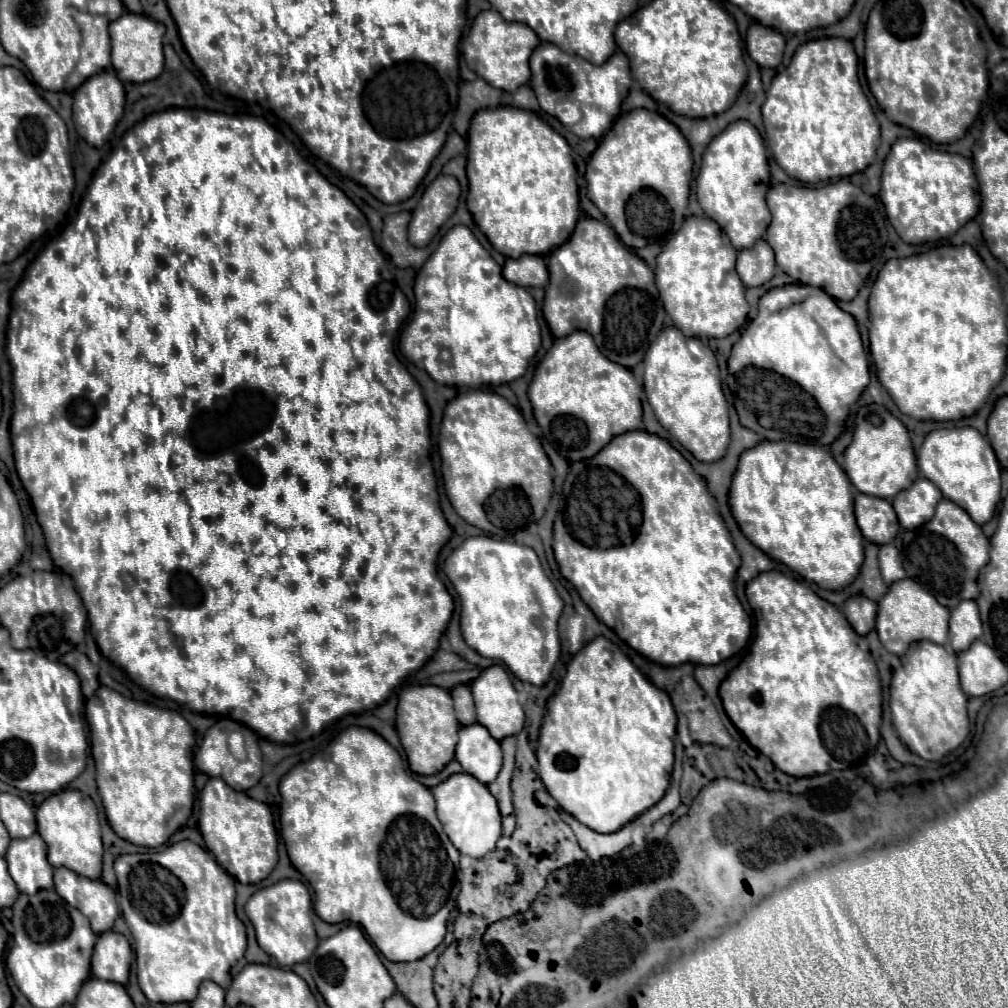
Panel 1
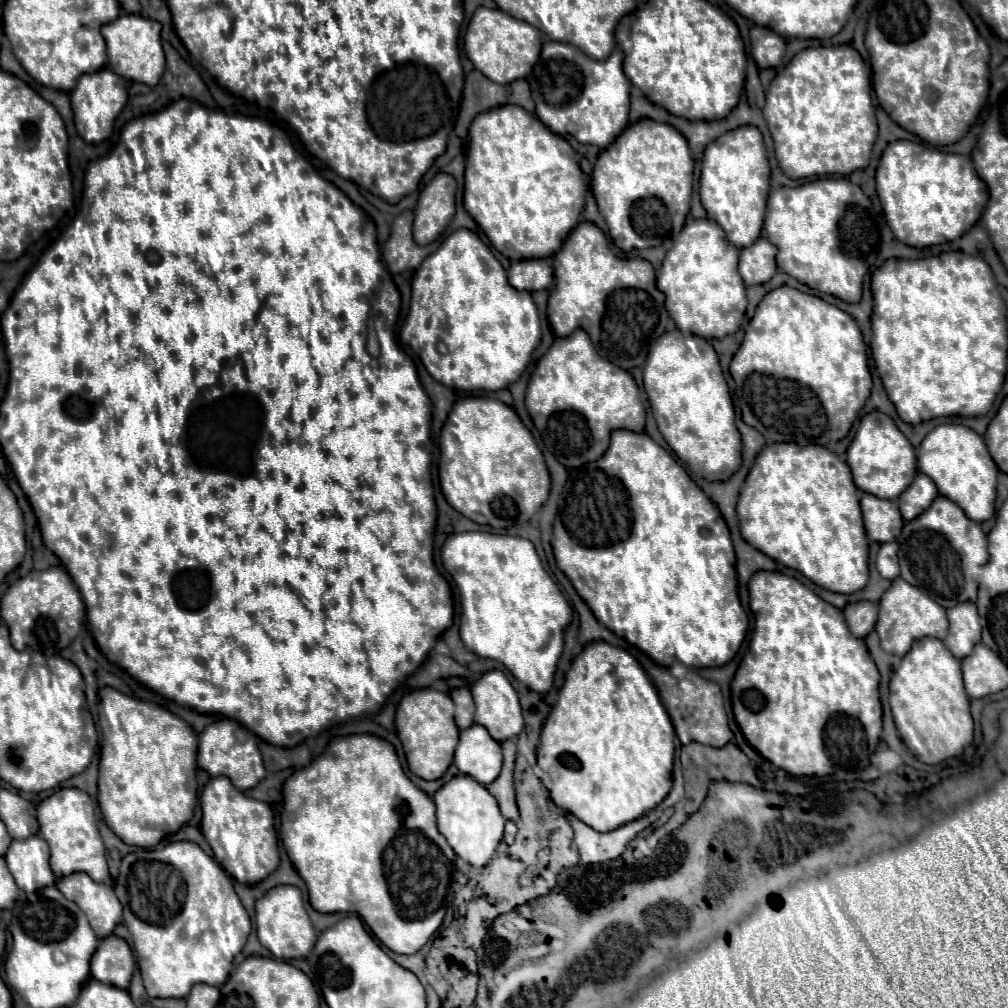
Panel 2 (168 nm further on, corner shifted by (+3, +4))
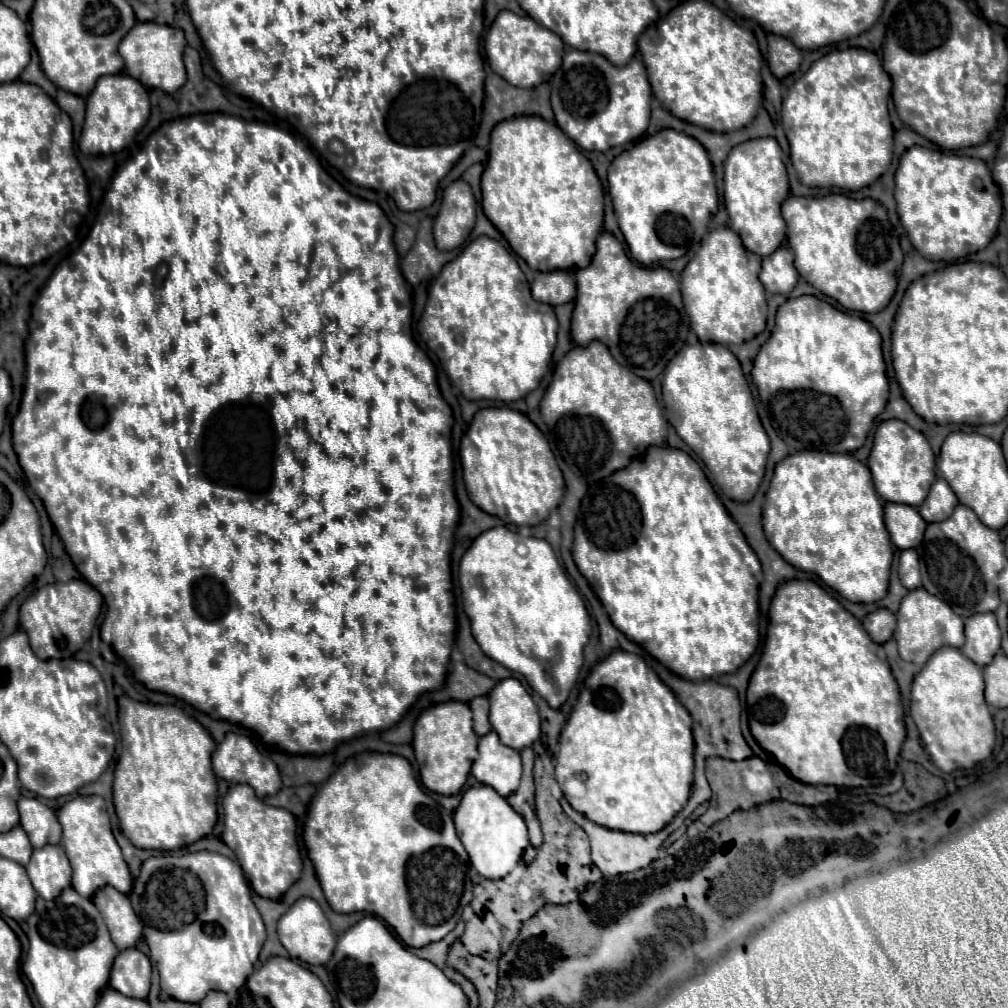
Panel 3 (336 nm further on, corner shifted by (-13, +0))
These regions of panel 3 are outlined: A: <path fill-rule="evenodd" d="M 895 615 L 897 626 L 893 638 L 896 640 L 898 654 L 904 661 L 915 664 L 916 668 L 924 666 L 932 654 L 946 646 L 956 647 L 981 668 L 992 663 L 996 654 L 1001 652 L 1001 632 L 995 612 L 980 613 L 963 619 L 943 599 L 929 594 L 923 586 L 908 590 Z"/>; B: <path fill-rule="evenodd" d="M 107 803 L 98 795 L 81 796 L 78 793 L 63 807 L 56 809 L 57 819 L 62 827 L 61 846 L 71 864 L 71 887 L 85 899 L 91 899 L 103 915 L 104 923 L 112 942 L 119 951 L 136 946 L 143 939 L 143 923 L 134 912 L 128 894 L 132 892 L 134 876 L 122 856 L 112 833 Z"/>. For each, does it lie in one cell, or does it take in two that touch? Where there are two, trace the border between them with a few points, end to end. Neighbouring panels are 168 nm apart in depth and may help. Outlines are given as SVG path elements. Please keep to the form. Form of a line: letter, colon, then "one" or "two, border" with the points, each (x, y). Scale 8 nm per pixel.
A: two, border (964, 619), (964, 642), (960, 649)
B: two, border (127, 895), (111, 885), (106, 885), (100, 888), (91, 900)

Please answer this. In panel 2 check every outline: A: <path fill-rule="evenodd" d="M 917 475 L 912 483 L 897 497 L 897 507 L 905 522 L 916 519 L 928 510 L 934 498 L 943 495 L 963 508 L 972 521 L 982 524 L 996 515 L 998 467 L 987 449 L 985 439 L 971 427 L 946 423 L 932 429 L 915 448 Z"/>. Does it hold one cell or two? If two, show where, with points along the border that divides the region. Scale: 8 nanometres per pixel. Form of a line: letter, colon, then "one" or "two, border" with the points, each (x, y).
A: two, border (918, 472), (923, 472), (935, 484), (936, 490), (939, 493)

